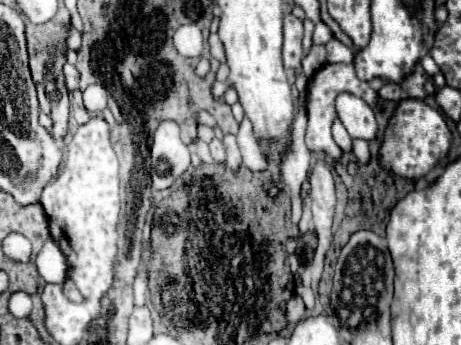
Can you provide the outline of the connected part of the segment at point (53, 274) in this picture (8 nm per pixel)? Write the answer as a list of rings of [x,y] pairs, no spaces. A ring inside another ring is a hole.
[[[48,236],[40,254],[36,256],[36,268],[46,282],[52,282],[52,284],[64,282],[64,276],[68,272],[68,260],[64,258],[64,252],[60,250],[60,246],[56,246],[52,236]]]

